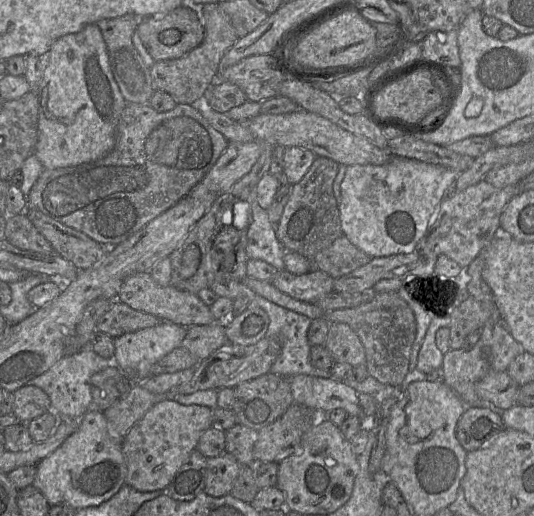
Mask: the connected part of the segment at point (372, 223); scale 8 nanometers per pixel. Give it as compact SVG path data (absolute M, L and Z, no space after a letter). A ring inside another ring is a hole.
M399 156L382 165L347 166L339 203L343 236L371 258L412 252L434 221L458 174L441 165Z

